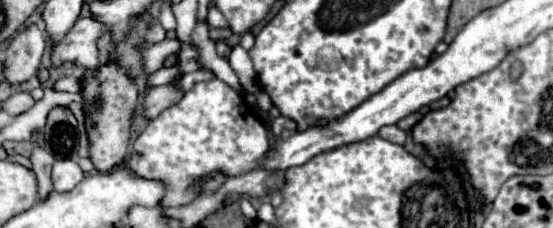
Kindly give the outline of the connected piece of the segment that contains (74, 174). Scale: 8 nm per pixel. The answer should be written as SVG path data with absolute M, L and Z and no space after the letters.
M57 160L53 166L55 192L69 192L83 180L83 170L75 160Z

